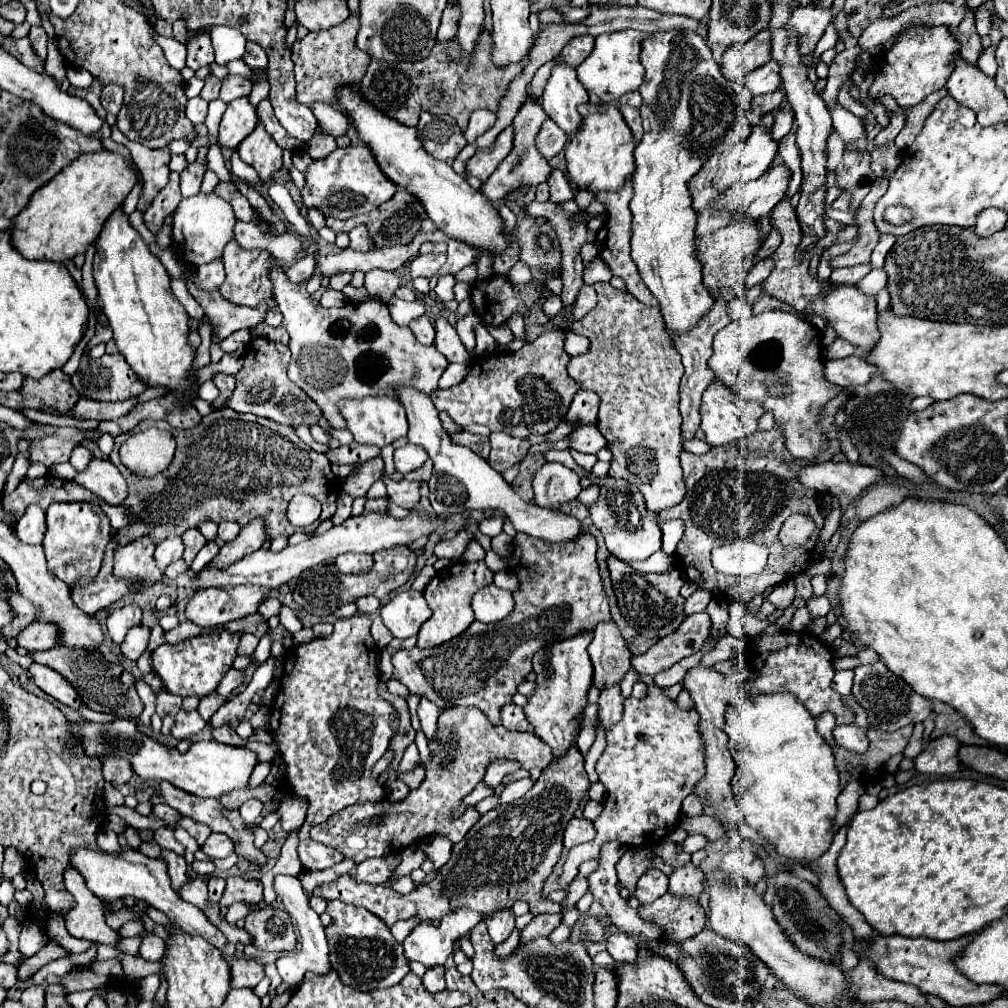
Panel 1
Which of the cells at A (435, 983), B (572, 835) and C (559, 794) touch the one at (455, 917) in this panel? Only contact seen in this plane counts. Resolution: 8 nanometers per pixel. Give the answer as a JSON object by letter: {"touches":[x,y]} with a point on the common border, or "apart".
{"A":{"touches":[434,965]},"B":"apart","C":{"touches":[463,908]}}

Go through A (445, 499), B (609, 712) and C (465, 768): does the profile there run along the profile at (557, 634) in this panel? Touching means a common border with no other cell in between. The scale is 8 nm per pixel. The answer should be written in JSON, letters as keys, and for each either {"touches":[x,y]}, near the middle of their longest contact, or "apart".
{"A":{"touches":[546,540]},"B":"apart","C":{"touches":[477,708]}}

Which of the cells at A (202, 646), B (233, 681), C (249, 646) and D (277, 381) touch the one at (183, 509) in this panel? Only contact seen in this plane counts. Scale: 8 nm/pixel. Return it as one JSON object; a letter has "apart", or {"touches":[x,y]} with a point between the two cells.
{"A":"apart","B":"apart","C":"apart","D":{"touches":[260,416]}}

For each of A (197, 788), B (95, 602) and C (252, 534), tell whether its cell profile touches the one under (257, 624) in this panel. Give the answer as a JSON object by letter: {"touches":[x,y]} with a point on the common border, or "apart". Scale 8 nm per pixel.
{"A":"apart","B":"apart","C":"apart"}

